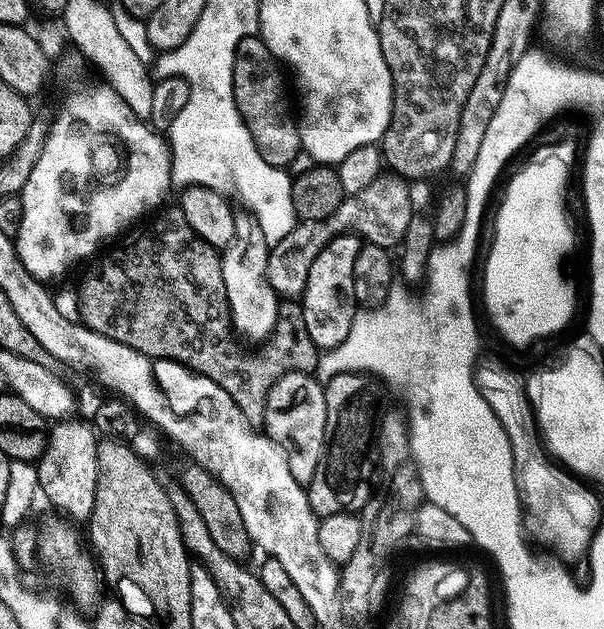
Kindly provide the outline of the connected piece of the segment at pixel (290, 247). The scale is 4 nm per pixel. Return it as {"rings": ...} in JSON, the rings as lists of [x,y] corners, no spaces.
{"rings":[[[383,174],[372,186],[360,190],[360,194],[346,196],[340,206],[323,220],[303,220],[298,222],[287,235],[272,246],[272,256],[268,269],[271,287],[282,298],[301,297],[308,282],[308,272],[312,262],[331,239],[342,233],[355,233],[365,243],[375,244],[387,250],[394,250],[402,243],[409,220],[416,216],[414,200],[410,197],[411,185],[400,176]]]}

